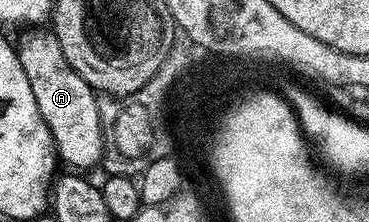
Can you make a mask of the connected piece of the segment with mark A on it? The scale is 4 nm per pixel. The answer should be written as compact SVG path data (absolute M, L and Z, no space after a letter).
M33 27L16 42L19 63L27 74L27 83L31 83L31 92L35 94L35 103L39 103L39 115L57 144L57 153L66 166L77 171L89 171L102 160L105 151L105 139L102 133L102 118L98 107L98 94L67 63L59 39L45 27Z

